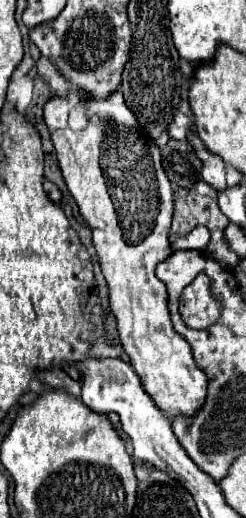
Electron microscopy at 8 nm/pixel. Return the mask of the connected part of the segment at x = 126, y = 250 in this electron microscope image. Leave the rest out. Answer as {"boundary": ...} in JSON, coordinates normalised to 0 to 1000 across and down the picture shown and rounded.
{"boundary":[[[472,174],[431,193],[374,193],[325,181],[220,185],[179,205],[179,232],[236,297],[260,351],[309,386],[325,413],[366,432],[415,529],[439,544],[447,595],[480,622],[480,649],[537,710],[569,726],[634,784],[691,807],[724,799],[789,799],[829,780],[846,730],[813,710],[797,710],[764,660],[748,660],[748,653],[699,637],[699,618],[683,606],[683,564],[667,544],[626,529],[634,514],[699,490],[683,456],[707,402],[691,347],[667,336],[642,286],[602,274],[593,263],[577,263],[561,232],[512,205],[488,174]]]}

